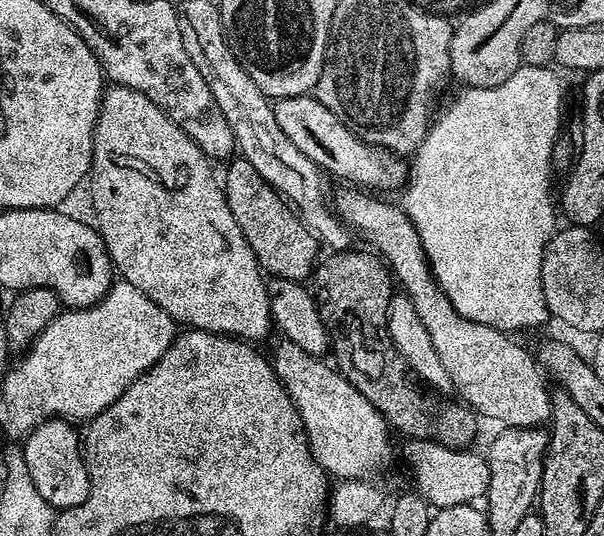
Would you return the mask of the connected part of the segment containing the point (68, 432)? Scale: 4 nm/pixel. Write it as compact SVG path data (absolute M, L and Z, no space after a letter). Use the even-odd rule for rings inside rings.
M51 419L43 421L41 425L37 425L21 442L21 464L25 465L26 473L32 475L34 489L40 491L40 495L44 495L44 499L48 499L48 503L56 511L80 507L80 503L84 503L84 499L88 499L90 494L90 476L86 470L84 449L80 444L79 430L77 433L74 429L77 428L65 419Z

